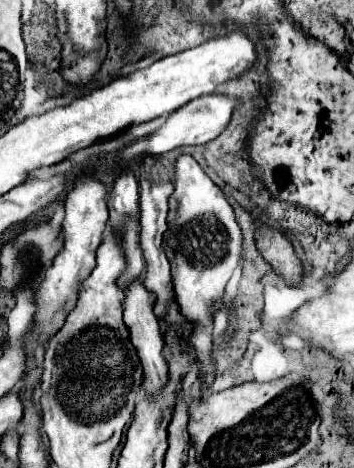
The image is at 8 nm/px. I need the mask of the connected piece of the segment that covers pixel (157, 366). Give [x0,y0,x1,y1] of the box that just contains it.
[123,279,169,395]

